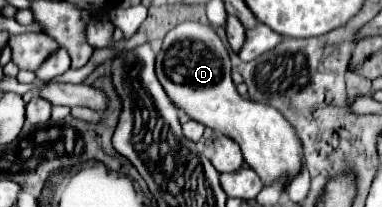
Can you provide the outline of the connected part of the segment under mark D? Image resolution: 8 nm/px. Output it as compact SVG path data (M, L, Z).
M199 21L177 23L163 39L163 47L157 53L155 73L177 109L203 127L219 131L239 143L245 163L265 185L273 183L283 173L289 173L291 179L299 173L303 165L303 147L299 147L295 129L275 107L253 103L237 93L231 81L227 47L209 25Z

